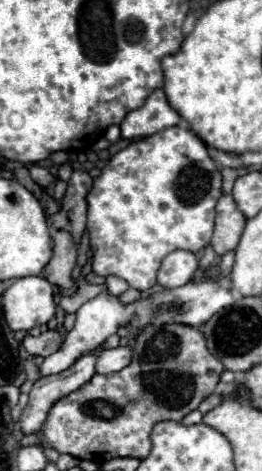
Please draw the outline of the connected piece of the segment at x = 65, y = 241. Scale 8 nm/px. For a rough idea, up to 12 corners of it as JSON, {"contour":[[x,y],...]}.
{"contour":[[52,231],[54,255],[42,275],[72,287],[76,245],[68,231]]}

